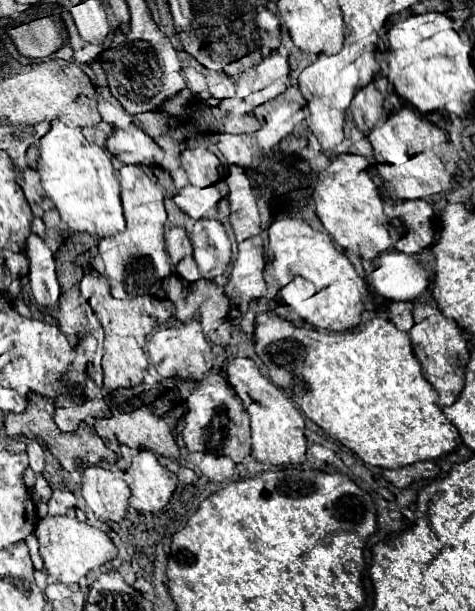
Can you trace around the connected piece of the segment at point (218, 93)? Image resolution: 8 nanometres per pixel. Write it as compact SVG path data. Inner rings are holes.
M210 74L208 90L214 98L228 98L228 96L234 96L234 92L236 92L234 84L226 78L226 74Z

